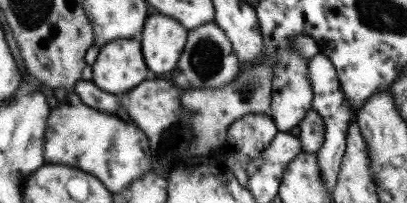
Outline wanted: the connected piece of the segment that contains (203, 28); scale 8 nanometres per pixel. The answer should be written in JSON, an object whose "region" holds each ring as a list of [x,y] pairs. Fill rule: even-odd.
{"region":[[[212,21],[187,30],[184,51],[178,57],[176,71],[170,73],[170,81],[182,91],[188,89],[218,88],[230,83],[239,73],[240,65],[224,32]]]}

